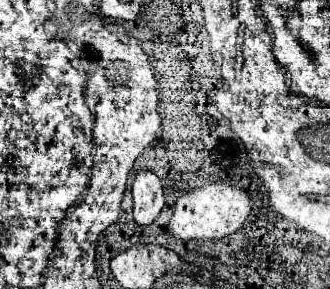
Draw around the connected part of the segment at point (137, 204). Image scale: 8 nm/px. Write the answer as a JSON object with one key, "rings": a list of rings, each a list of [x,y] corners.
{"rings":[[[140,172],[132,184],[134,220],[140,226],[150,226],[164,206],[162,182],[154,172]]]}

